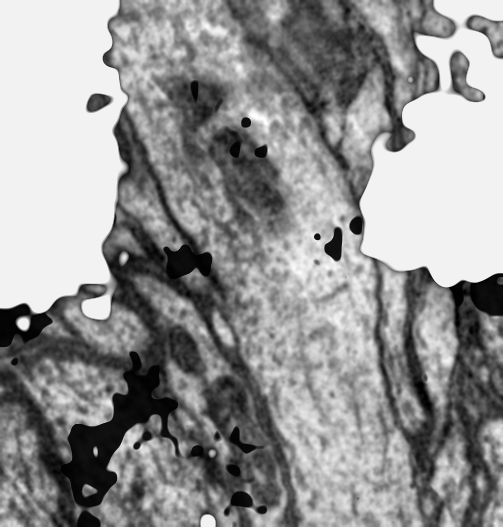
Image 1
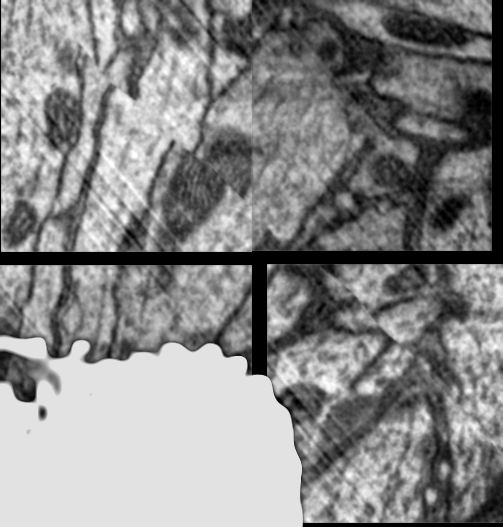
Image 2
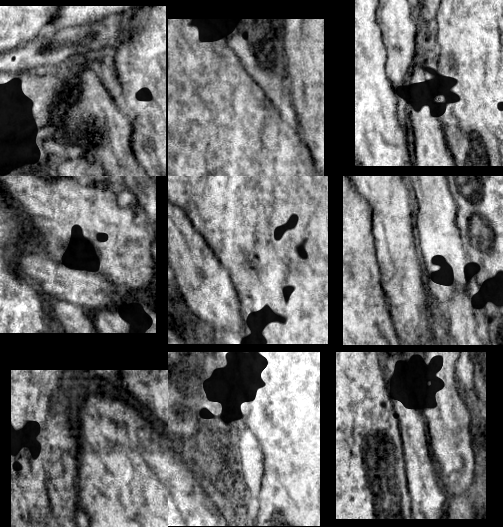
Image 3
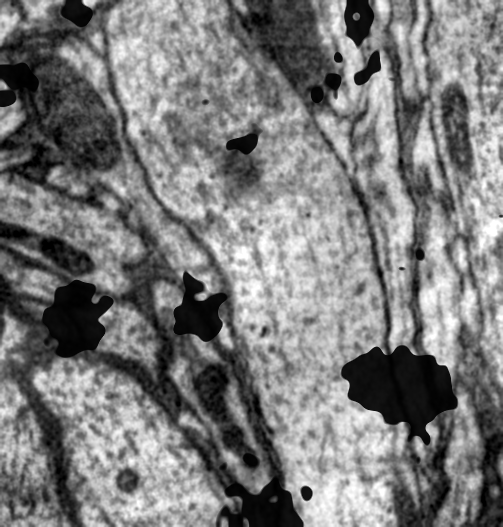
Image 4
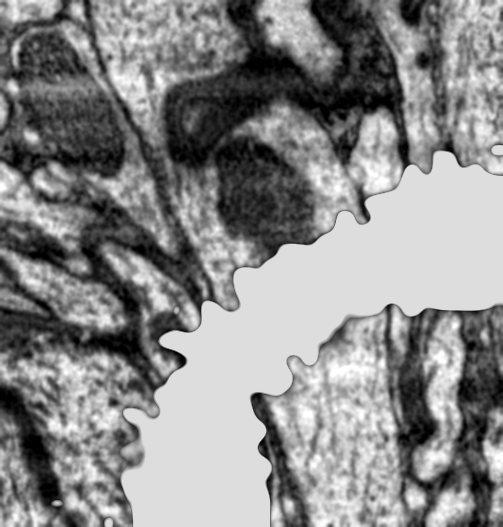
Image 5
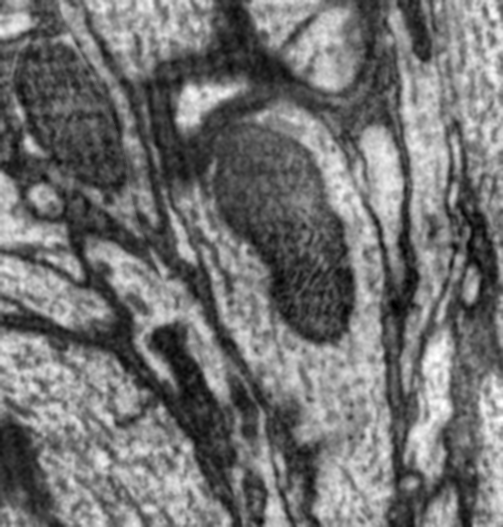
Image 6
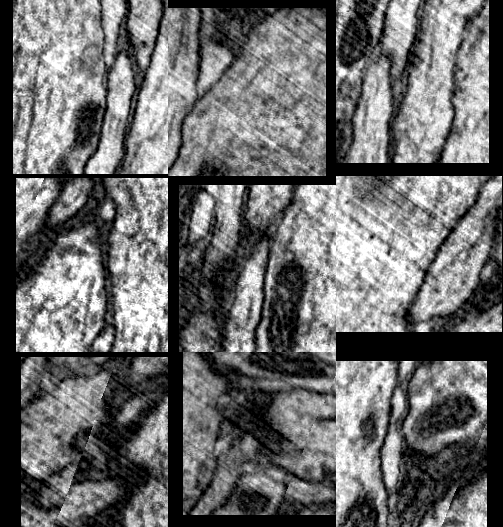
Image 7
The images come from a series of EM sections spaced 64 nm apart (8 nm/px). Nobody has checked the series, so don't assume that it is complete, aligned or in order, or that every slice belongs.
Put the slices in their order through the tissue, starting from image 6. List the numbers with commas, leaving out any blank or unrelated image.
6, 5, 1, 4, 3, 7, 2

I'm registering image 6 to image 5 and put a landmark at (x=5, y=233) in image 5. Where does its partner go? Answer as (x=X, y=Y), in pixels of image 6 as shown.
(x=9, y=247)

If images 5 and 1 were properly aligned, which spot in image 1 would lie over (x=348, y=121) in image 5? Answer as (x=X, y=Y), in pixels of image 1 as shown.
(x=340, y=110)

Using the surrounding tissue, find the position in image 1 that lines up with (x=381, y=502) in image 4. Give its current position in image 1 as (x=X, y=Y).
(x=389, y=513)

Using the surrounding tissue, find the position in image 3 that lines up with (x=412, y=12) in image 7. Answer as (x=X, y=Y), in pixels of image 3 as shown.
(x=423, y=206)

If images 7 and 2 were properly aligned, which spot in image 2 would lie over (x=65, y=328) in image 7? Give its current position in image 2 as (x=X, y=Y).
(x=397, y=477)

